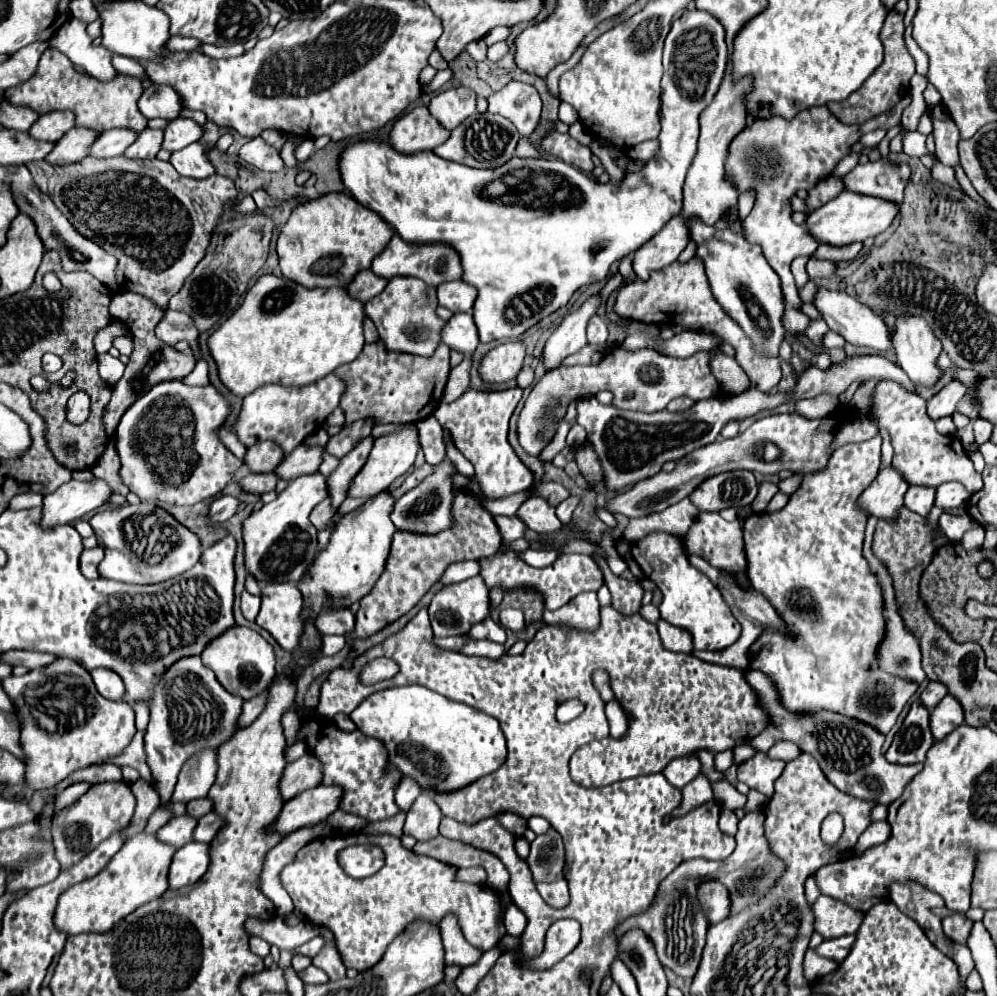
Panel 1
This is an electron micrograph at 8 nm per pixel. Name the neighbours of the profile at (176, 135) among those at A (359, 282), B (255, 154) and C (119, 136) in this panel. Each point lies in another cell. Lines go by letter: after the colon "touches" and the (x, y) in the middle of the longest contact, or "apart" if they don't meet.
A: apart
B: apart
C: apart

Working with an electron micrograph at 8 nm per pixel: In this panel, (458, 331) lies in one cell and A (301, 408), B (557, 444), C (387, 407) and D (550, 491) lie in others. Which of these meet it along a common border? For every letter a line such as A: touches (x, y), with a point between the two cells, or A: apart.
A: apart
B: apart
C: touches (446, 345)
D: apart

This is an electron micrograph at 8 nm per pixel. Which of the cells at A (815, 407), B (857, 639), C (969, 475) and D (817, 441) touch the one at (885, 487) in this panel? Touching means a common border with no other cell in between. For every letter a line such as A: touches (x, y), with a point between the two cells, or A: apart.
A: apart
B: touches (864, 490)
C: touches (900, 473)
D: apart

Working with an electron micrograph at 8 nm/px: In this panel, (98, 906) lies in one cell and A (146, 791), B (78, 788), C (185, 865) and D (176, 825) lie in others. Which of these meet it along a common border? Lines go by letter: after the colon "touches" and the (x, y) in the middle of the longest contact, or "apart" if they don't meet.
A: touches (133, 835)
B: apart
C: touches (169, 869)
D: touches (165, 843)

